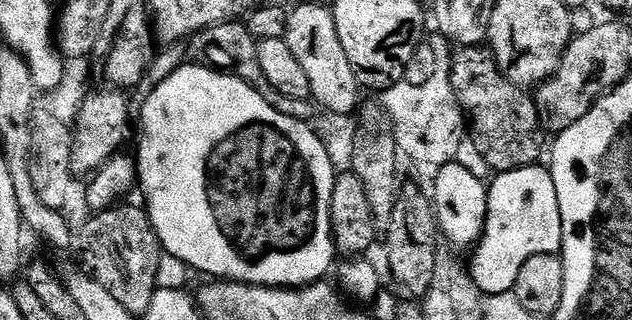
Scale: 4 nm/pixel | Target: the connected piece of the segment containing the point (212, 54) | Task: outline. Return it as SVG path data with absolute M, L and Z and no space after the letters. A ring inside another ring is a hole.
M234 20L224 22L218 26L208 26L206 30L201 30L192 35L187 42L187 58L194 66L207 66L210 70L219 70L226 74L246 82L275 112L283 112L283 116L291 116L300 122L312 123L319 114L318 107L310 100L291 100L283 96L283 92L275 92L275 87L267 81L267 76L263 76L263 68L259 64L257 55L258 41L249 30L244 21Z

